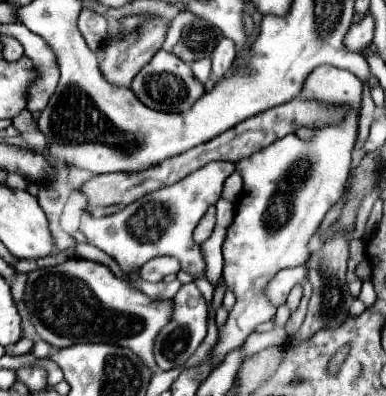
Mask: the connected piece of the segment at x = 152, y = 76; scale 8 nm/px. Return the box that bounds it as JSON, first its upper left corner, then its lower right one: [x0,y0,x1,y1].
[131,50,205,112]

